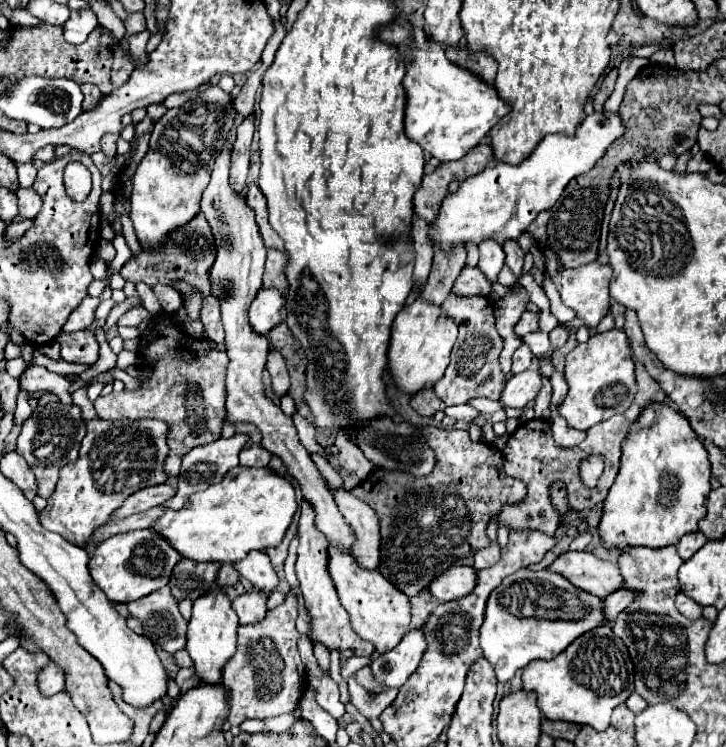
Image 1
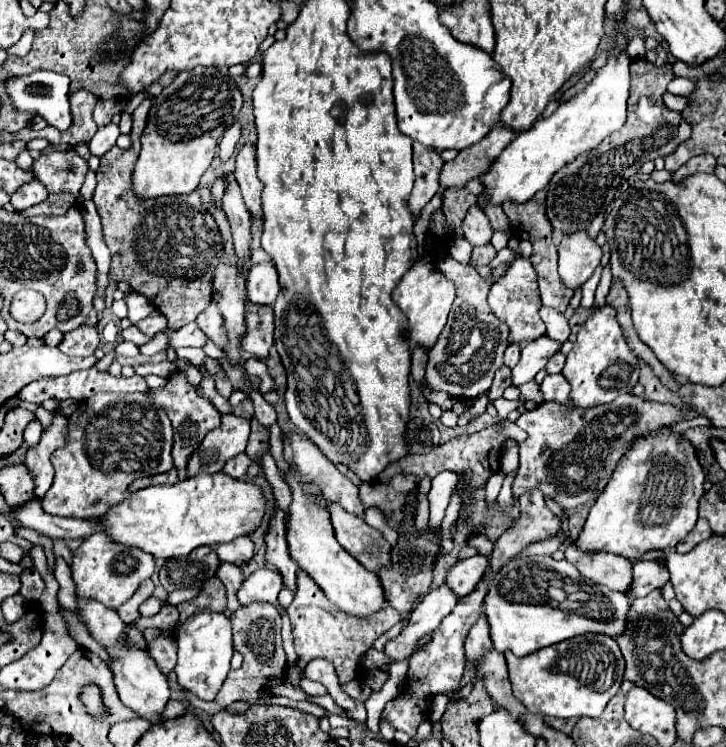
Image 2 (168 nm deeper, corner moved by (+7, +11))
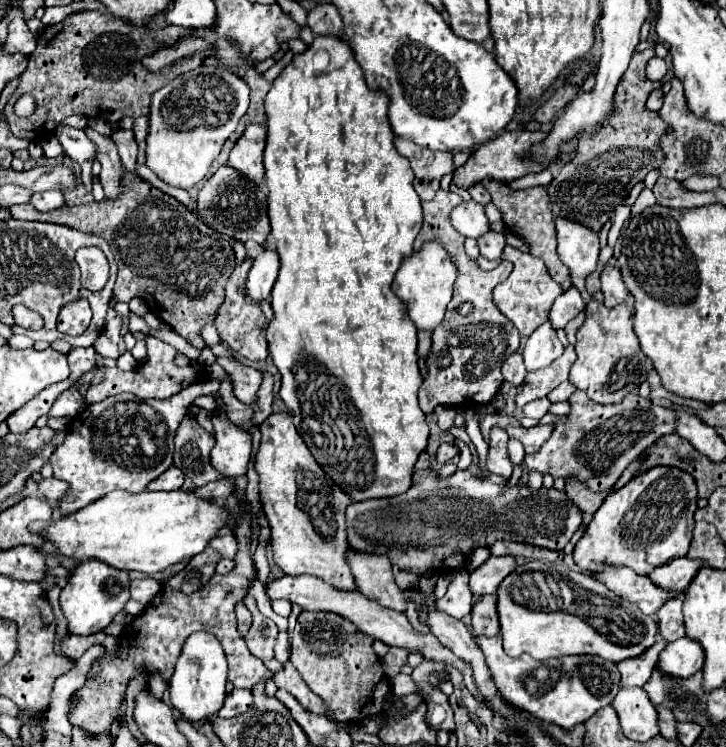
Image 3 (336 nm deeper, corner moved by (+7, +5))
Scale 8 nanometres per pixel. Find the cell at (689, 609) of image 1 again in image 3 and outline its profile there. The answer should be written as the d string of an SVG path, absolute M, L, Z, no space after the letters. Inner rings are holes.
M682 598L666 602L660 612L656 612L656 622L660 626L660 634L666 642L674 642L684 636L684 620L682 620Z

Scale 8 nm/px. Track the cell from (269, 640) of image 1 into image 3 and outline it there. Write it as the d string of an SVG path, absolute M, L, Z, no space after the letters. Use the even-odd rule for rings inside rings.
M246 596L244 600L244 606L252 612L252 626L250 626L250 632L246 636L246 644L250 648L250 652L254 656L260 656L260 658L272 658L272 648L274 648L274 642L276 642L276 636L278 636L278 628L276 624L262 616L260 610L256 608L256 600L254 596Z

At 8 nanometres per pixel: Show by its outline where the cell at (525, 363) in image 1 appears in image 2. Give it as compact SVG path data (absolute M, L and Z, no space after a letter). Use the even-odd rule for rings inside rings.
M510 344L504 352L504 364L514 368L514 364L520 360L520 344Z

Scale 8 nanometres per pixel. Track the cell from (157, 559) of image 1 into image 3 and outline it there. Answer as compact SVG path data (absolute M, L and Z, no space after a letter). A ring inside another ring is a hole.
M82 562L60 594L60 608L68 622L68 632L74 636L88 636L104 630L130 600L128 586L130 578L124 570L108 568L104 562Z

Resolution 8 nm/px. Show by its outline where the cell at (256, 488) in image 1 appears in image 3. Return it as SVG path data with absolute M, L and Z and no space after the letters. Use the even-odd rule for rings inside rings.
M114 490L104 498L88 504L84 510L78 510L76 514L68 514L58 522L50 522L42 534L44 544L40 546L40 552L68 556L68 558L72 556L80 562L96 558L100 562L106 562L112 568L136 570L152 576L156 572L166 570L172 564L192 558L194 554L200 554L206 548L206 544L212 540L212 536L224 534L226 530L230 530L226 520L228 520L226 508L212 502L204 502L202 498L196 498L192 490L172 490L172 492L146 490L138 494L130 494L126 490Z

